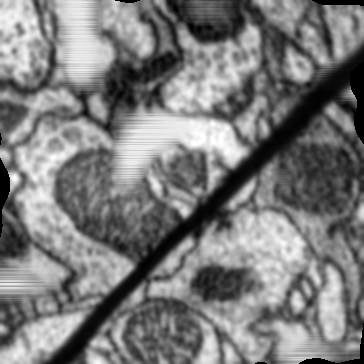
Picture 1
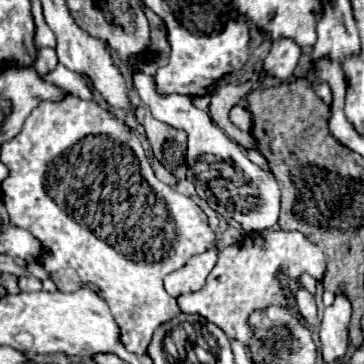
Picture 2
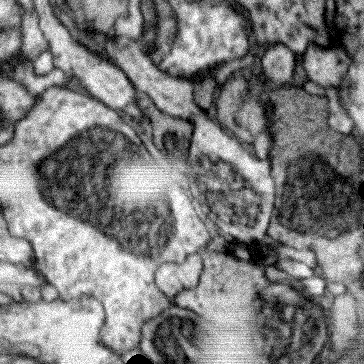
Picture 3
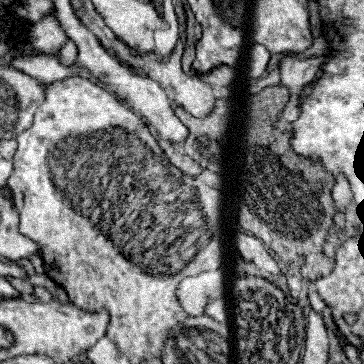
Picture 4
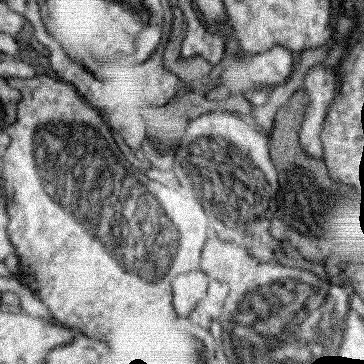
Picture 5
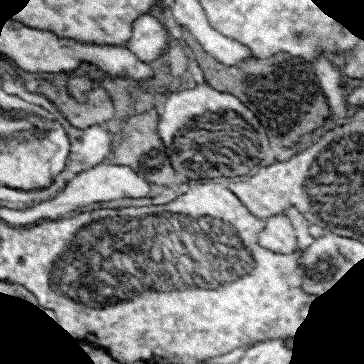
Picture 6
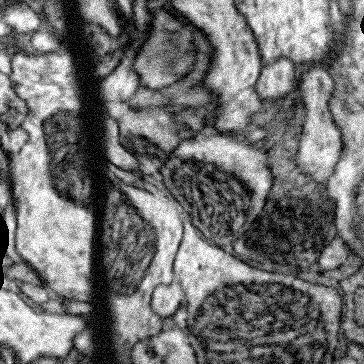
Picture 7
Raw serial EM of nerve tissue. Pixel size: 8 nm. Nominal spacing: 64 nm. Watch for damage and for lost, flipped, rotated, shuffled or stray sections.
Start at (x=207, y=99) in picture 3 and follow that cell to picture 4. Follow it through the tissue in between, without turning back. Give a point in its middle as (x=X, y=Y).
(x=208, y=146)

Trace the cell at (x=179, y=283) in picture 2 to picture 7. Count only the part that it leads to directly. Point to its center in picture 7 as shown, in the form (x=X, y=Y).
(x=165, y=300)

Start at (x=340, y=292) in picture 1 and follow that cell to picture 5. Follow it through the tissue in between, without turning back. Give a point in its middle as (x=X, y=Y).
(x=355, y=352)

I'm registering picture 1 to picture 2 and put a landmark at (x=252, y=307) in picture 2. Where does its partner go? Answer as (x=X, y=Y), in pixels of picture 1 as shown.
(x=236, y=290)

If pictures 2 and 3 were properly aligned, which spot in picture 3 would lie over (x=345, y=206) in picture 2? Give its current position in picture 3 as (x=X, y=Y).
(x=340, y=208)

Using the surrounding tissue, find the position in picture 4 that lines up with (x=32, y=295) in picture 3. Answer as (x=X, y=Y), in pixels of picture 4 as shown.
(x=47, y=294)

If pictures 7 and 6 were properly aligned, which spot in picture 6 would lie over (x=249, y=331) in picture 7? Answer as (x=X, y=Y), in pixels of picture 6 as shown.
(x=352, y=188)

